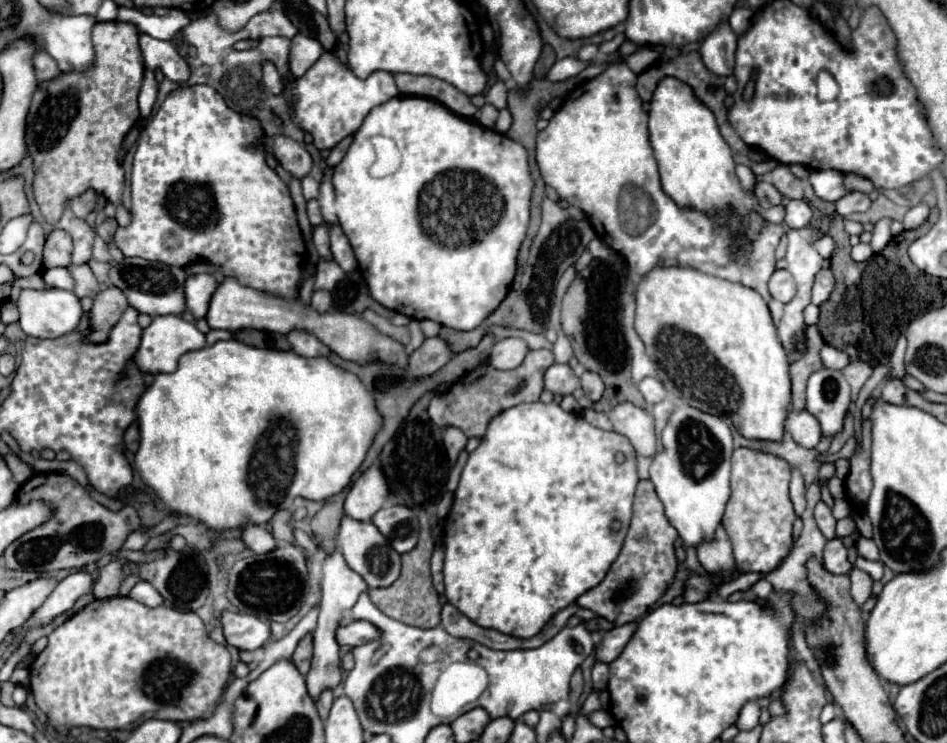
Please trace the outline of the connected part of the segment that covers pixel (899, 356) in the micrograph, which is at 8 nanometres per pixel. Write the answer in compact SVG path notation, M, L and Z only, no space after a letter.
M901 336L899 342L897 342L897 348L895 348L893 356L891 356L891 362L889 362L891 374L887 378L903 378L905 376L905 364L903 364L905 346L907 346L907 340L905 340L905 336Z

